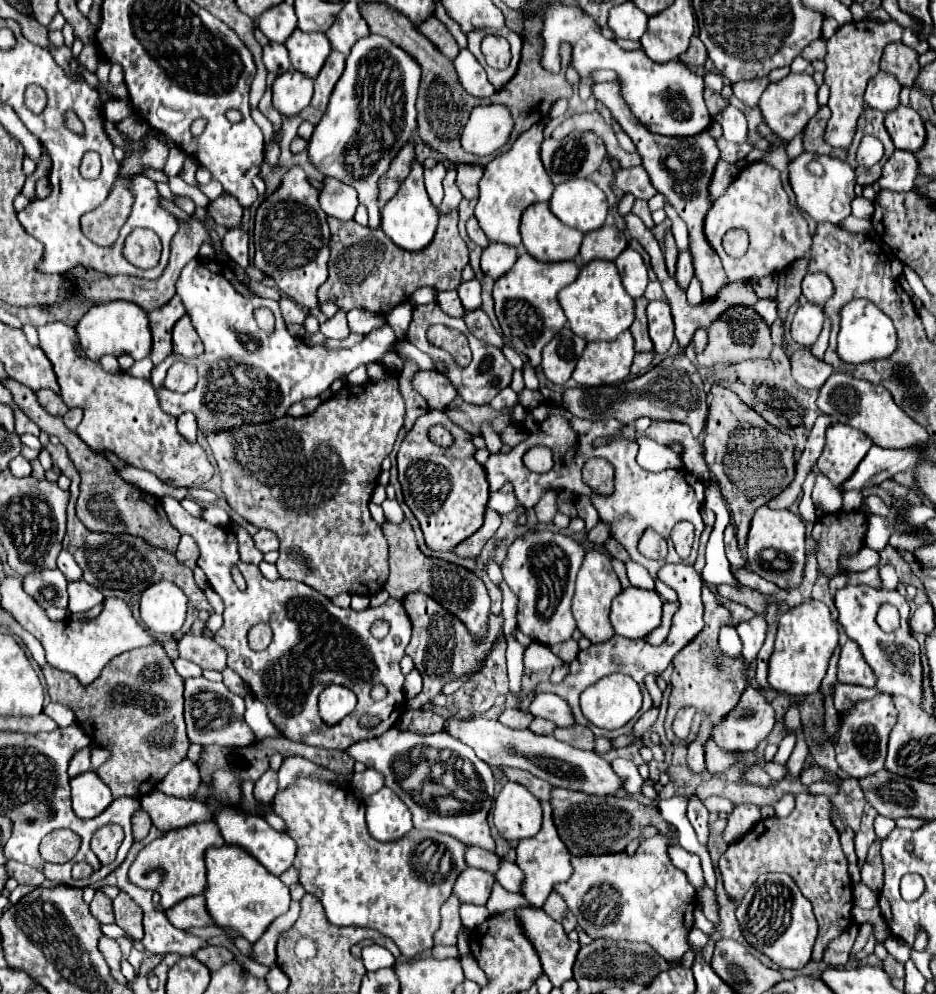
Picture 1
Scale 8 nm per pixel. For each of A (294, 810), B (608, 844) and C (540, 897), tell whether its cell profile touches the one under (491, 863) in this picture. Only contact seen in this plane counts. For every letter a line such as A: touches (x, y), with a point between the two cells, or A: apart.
A: touches (464, 856)
B: apart
C: apart

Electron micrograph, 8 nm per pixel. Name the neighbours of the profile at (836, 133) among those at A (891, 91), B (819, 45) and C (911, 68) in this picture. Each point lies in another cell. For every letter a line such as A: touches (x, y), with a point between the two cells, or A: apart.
A: touches (866, 87)
B: touches (826, 50)
C: touches (883, 50)

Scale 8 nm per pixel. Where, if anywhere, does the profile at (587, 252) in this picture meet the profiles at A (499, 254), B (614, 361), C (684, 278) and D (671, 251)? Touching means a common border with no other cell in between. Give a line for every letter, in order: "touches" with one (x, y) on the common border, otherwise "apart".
A: apart
B: apart
C: apart
D: apart

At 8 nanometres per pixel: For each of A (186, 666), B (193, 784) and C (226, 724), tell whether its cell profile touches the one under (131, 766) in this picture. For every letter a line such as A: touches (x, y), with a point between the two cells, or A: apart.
A: touches (176, 671)
B: touches (169, 771)
C: touches (183, 714)

